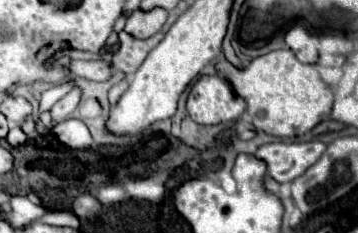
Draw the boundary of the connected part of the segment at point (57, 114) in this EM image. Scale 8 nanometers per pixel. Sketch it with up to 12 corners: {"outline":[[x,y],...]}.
{"outline":[[69,91],[51,107],[53,125],[75,111],[81,91]]}

